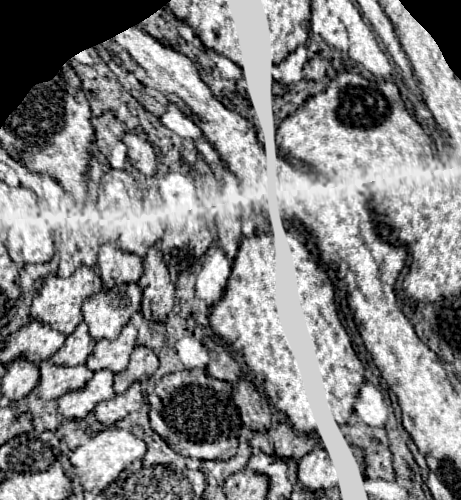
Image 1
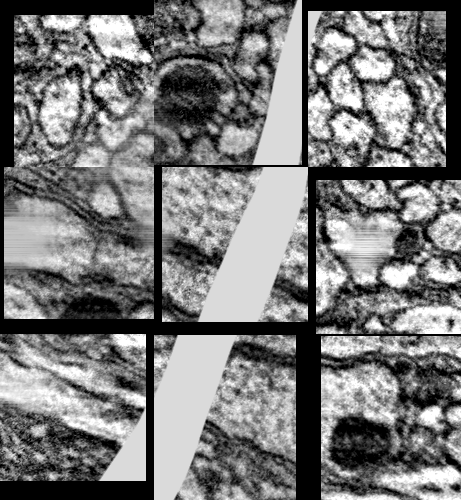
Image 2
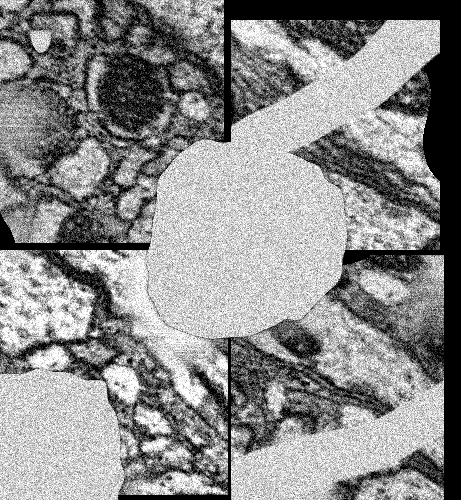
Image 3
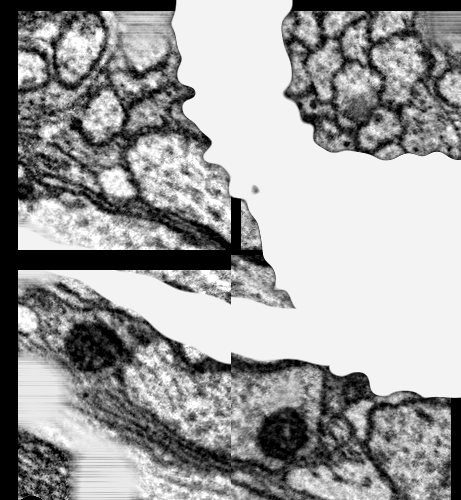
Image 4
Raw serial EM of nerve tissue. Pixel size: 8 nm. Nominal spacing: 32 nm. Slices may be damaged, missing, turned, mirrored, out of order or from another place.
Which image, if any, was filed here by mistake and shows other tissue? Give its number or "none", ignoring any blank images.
none

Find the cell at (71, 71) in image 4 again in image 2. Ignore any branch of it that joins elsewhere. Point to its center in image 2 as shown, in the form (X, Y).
(60, 109)

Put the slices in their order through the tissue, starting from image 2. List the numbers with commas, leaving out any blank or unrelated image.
2, 3, 1, 4

